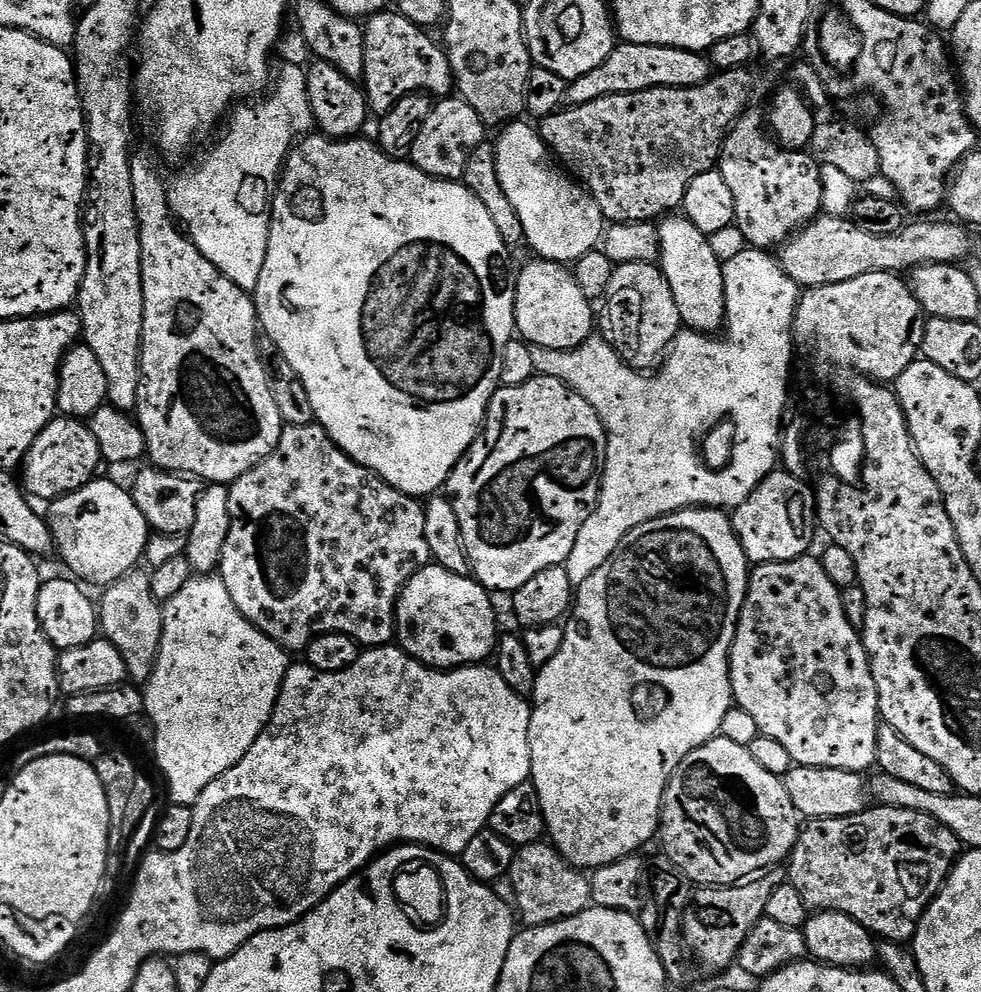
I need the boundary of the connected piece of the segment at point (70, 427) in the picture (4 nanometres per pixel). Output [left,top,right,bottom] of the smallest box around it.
[22,414,102,502]

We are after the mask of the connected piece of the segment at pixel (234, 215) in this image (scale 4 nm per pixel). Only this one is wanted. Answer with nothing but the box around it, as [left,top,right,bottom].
[168,64,316,294]

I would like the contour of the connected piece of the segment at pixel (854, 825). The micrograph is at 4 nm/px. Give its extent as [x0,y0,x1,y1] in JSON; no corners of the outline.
[786,806,962,942]

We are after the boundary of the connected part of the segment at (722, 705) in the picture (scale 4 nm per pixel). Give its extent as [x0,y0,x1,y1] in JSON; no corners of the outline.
[528,508,750,870]

